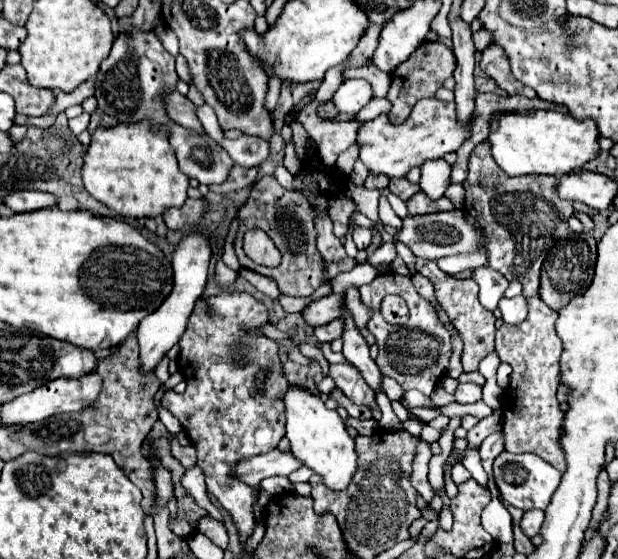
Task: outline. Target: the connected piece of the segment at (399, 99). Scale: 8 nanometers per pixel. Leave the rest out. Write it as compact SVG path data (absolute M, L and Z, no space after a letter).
M424 41L410 57L408 61L404 61L400 67L396 67L396 71L392 73L392 85L388 91L388 99L392 101L392 109L388 113L388 119L394 125L400 125L408 119L412 107L416 101L424 99L424 97L434 97L436 89L442 87L442 83L452 77L456 69L456 57L452 53L450 47L446 47L444 43L436 41L436 43L428 43Z

